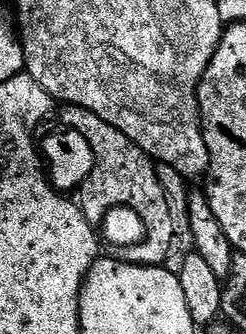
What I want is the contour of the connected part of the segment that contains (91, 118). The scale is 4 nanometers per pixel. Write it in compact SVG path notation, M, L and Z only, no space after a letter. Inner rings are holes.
M77 105L61 108L60 125L80 132L93 148L93 170L78 188L78 204L86 219L94 227L100 227L112 208L124 206L140 213L147 237L130 249L133 265L163 266L168 253L173 250L175 235L174 220L170 219L170 208L162 191L160 174L152 158L147 157L122 131L110 127L106 119L98 119L94 111L86 111Z

